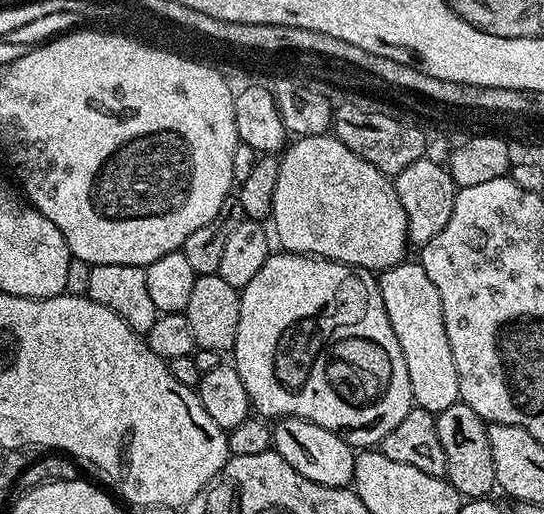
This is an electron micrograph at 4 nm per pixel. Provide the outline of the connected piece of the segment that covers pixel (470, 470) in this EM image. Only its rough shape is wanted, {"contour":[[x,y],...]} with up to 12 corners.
{"contour":[[460,402],[438,412],[447,483],[463,498],[497,485],[488,421]]}

